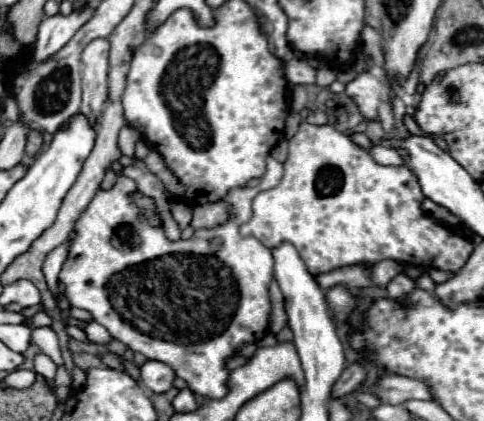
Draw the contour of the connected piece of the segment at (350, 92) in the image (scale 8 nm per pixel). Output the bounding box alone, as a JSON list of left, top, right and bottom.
[346,71,384,121]

